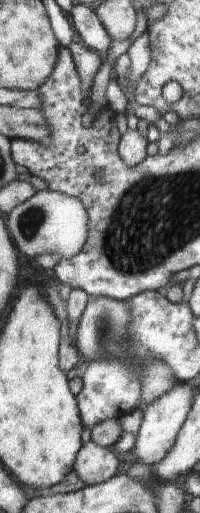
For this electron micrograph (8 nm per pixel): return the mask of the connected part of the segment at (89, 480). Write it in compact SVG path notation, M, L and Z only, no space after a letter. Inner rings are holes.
M90 441L80 451L74 471L89 486L111 479L117 473L119 461L111 449Z

